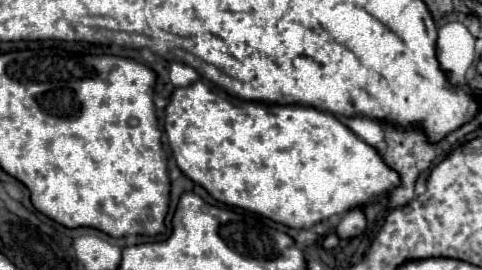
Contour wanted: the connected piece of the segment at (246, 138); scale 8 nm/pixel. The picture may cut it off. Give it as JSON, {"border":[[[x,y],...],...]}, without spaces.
{"border":[[[198,80],[190,86],[184,88],[176,88],[170,96],[170,102],[164,110],[164,130],[168,136],[168,144],[172,150],[172,156],[178,164],[178,168],[196,184],[200,184],[202,188],[206,188],[206,192],[216,198],[218,202],[224,202],[228,206],[238,206],[250,212],[256,212],[264,218],[270,218],[278,224],[290,226],[290,228],[310,228],[316,222],[322,222],[334,214],[342,214],[354,206],[362,206],[368,198],[378,196],[382,192],[392,190],[394,186],[398,186],[398,174],[394,174],[394,170],[390,170],[384,160],[380,158],[380,154],[376,152],[376,148],[368,146],[366,142],[358,140],[336,116],[332,116],[330,112],[322,112],[316,110],[312,106],[300,106],[300,104],[266,104],[266,102],[252,102],[252,100],[240,100],[232,94],[228,94],[226,90],[214,88],[210,84],[206,84],[204,80]]]}

